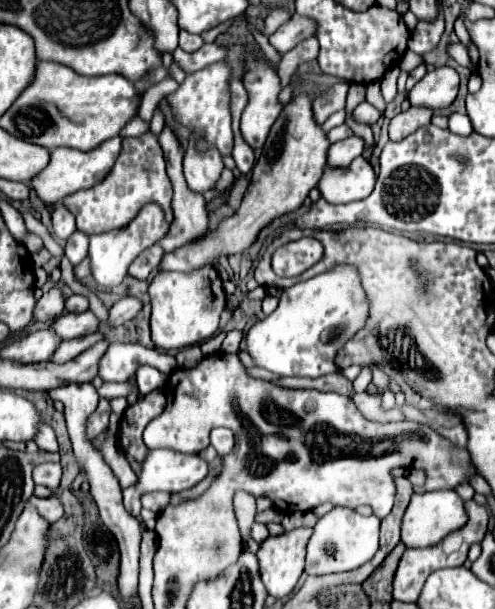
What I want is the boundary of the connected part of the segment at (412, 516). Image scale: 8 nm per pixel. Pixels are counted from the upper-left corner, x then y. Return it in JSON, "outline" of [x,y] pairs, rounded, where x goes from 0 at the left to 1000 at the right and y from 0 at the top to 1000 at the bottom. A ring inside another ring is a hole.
{"outline":[[[913,803],[836,810],[812,852],[812,892],[820,898],[873,898],[889,892],[905,875],[929,869],[929,862],[941,856],[945,849],[937,839],[937,823]]]}

